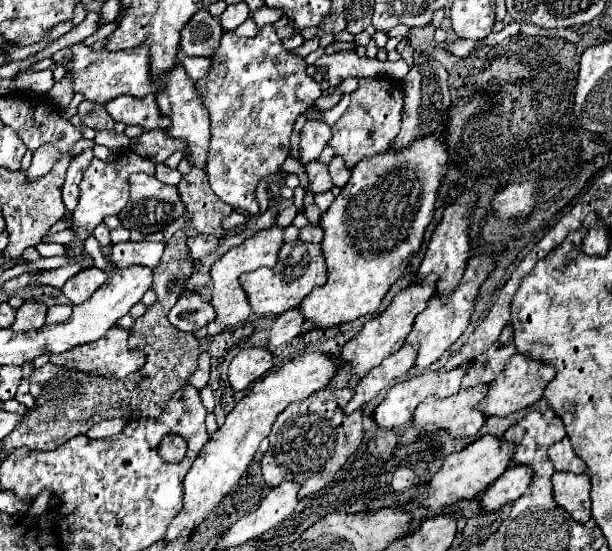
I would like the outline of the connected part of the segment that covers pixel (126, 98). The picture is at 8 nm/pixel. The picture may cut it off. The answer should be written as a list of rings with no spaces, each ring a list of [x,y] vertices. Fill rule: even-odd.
[[[154,93],[146,95],[144,99],[134,99],[130,95],[120,95],[118,99],[112,99],[106,103],[106,111],[126,125],[142,125],[146,131],[152,129],[166,129],[170,127],[170,119],[166,115],[160,115]]]

